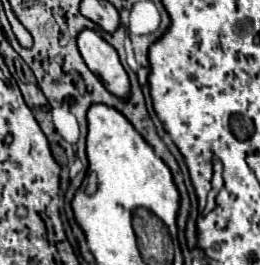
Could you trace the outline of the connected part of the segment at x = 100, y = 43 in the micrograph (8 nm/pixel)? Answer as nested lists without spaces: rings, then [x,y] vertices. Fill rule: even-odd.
[[[94,30],[80,32],[78,48],[80,48],[84,62],[96,76],[100,76],[106,90],[126,100],[126,96],[130,96],[130,80],[118,58],[118,52],[104,38],[100,38]]]

